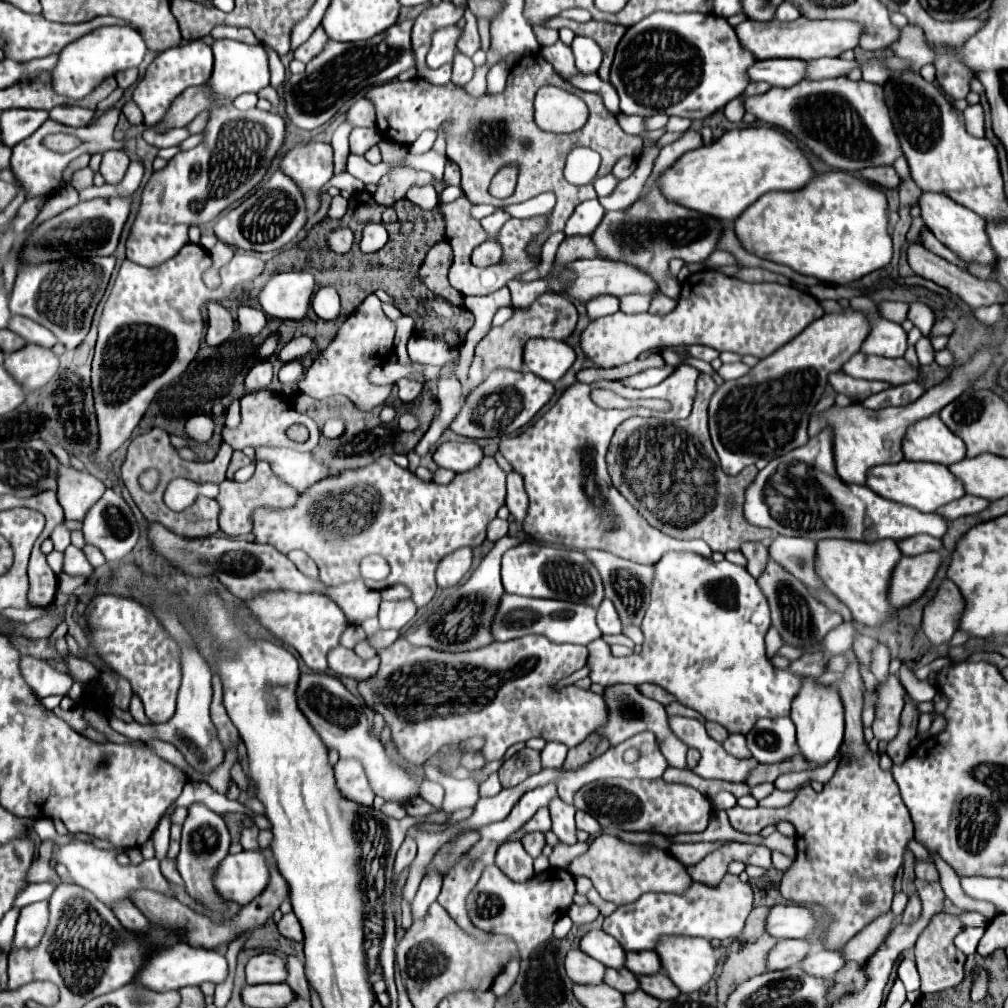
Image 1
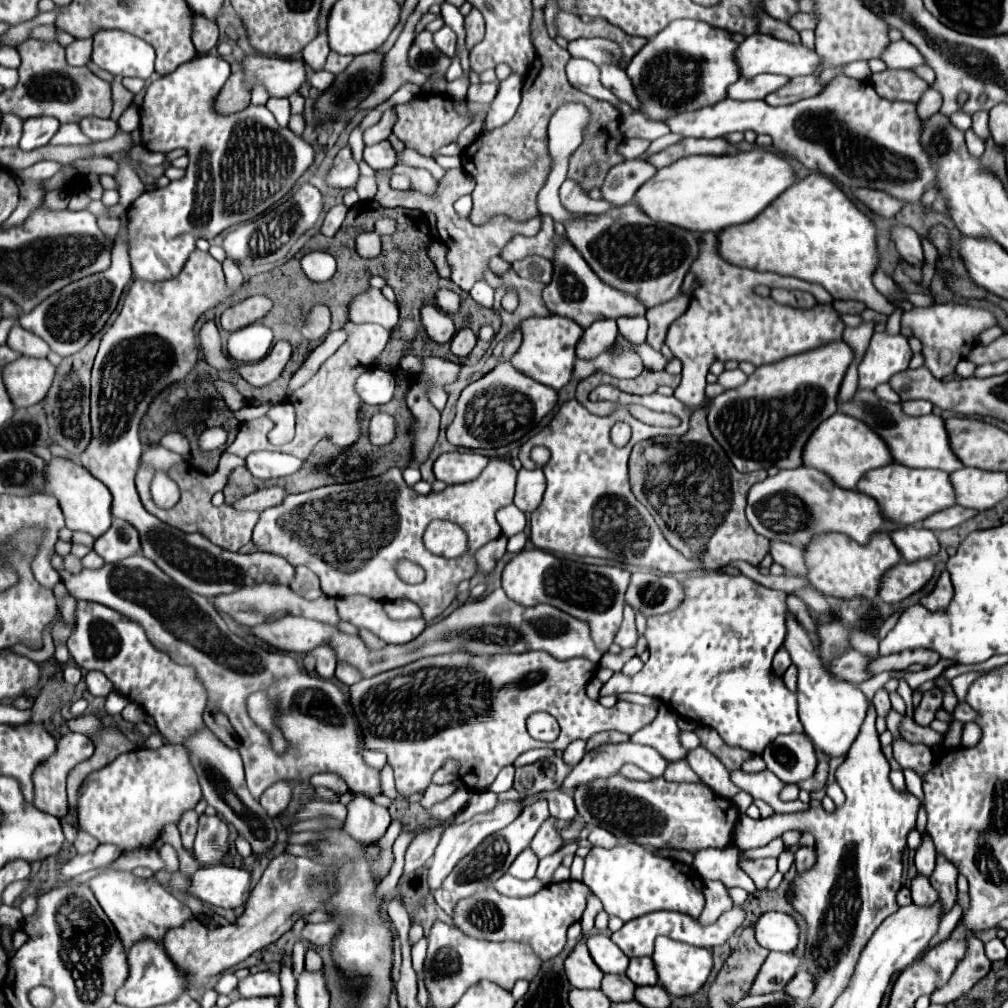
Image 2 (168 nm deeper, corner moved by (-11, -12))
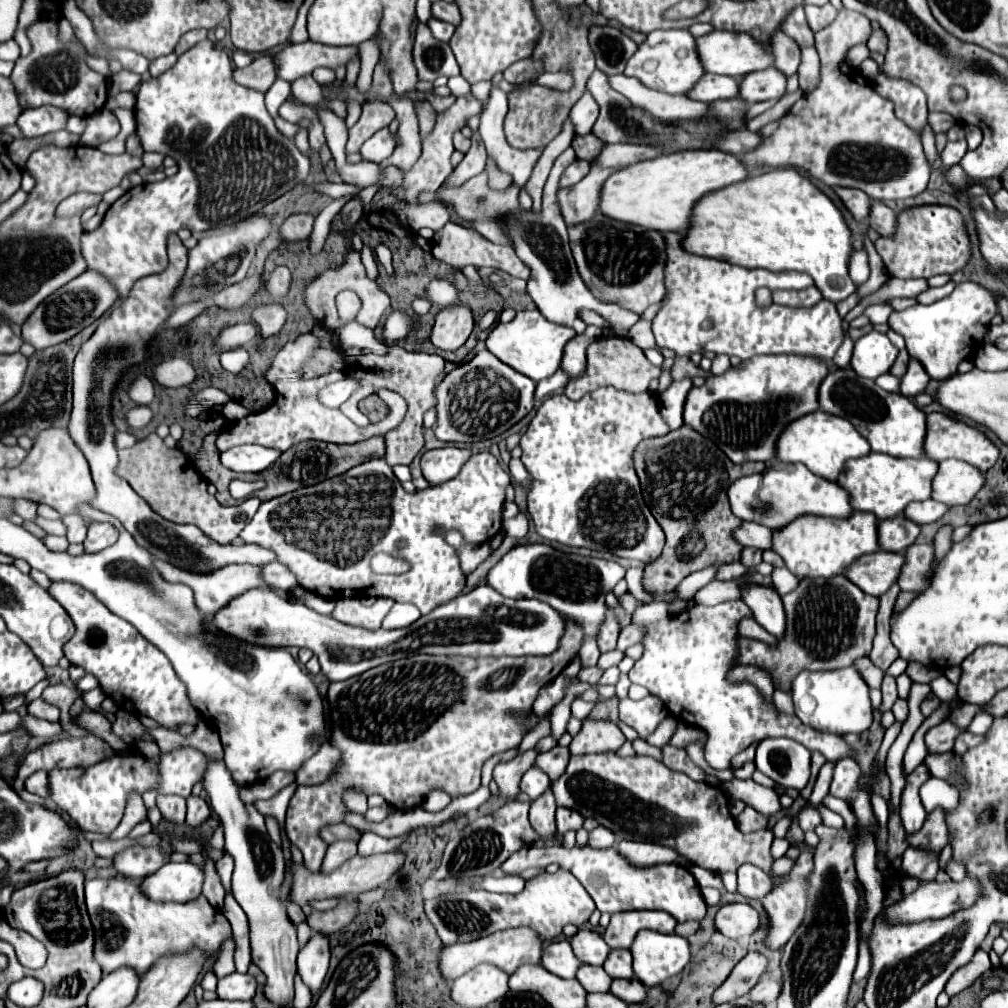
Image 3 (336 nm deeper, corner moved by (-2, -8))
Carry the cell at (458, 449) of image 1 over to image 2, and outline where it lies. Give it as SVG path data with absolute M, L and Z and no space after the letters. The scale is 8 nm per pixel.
M473 452L441 454L433 464L433 474L445 484L459 484L475 480L487 466L487 458Z

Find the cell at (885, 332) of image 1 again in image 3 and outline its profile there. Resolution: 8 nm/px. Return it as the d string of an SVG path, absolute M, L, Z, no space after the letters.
M872 330L854 344L852 370L862 378L878 378L886 374L898 356L898 348L888 340L886 334Z

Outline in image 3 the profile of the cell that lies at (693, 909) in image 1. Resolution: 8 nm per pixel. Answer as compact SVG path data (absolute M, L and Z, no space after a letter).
M632 910L612 914L612 920L604 932L604 940L610 948L630 948L636 934L644 928L656 930L662 934L672 934L676 920L662 910Z

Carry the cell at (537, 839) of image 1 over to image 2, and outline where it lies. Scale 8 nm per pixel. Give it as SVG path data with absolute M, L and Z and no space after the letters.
M549 816L541 824L541 828L537 830L537 834L535 834L535 838L531 842L531 850L537 854L537 858L545 858L545 856L557 852L563 846L563 838L559 836L559 832L555 828L555 822L557 820L553 816Z

